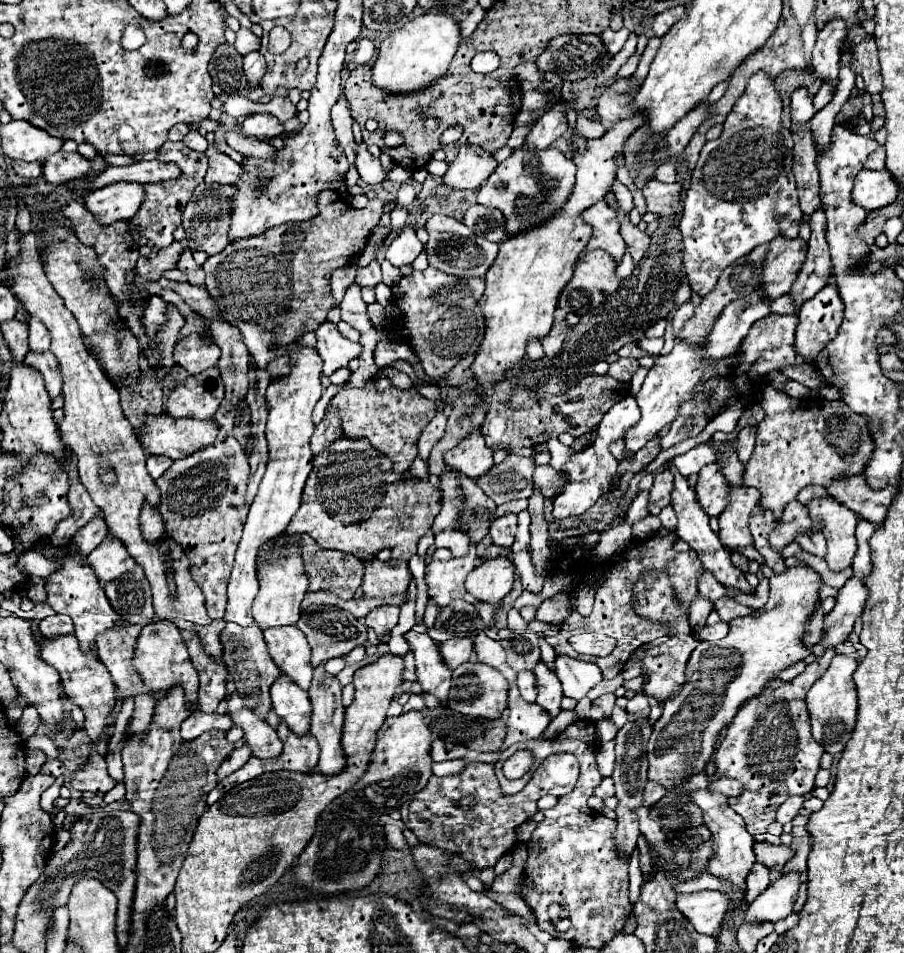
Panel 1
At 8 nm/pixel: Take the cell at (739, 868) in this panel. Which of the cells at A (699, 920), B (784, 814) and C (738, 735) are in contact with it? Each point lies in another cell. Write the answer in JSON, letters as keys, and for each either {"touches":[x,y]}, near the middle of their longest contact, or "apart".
{"A":{"touches":[730,900]},"B":"apart","C":{"touches":[740,816]}}

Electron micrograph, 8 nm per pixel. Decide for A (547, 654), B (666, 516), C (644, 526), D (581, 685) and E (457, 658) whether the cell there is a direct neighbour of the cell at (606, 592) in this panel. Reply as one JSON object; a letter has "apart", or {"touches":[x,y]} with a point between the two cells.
{"A":{"touches":[550,644]},"B":{"touches":[668,530]},"C":{"touches":[653,536]},"D":{"touches":[596,664]},"E":"apart"}

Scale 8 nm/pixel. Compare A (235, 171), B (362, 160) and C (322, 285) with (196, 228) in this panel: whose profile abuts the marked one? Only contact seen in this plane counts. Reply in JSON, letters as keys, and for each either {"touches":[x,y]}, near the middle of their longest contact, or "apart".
{"A":{"touches":[218,182]},"B":"apart","C":{"touches":[221,250]}}

